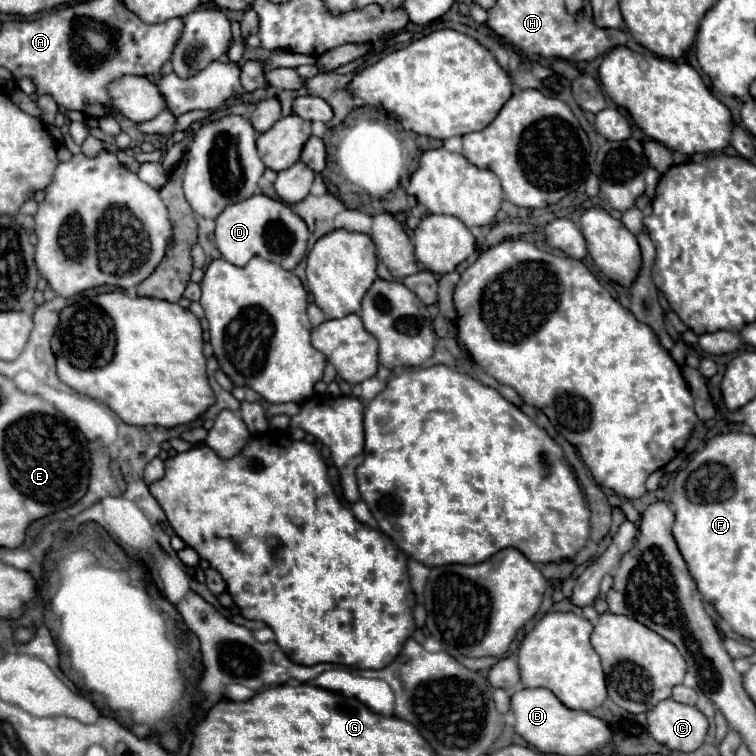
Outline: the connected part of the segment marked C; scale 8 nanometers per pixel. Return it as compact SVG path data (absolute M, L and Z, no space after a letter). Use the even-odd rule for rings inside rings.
M671 698L659 702L651 712L647 712L647 720L651 736L659 744L679 752L695 752L709 730L709 722L703 712Z

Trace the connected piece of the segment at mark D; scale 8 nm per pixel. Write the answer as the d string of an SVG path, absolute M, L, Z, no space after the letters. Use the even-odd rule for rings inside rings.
M255 194L243 204L231 204L215 220L215 242L223 258L235 266L245 266L253 256L271 260L285 270L293 270L307 252L309 230L305 222L291 212L291 208L279 200L271 200L263 194Z

